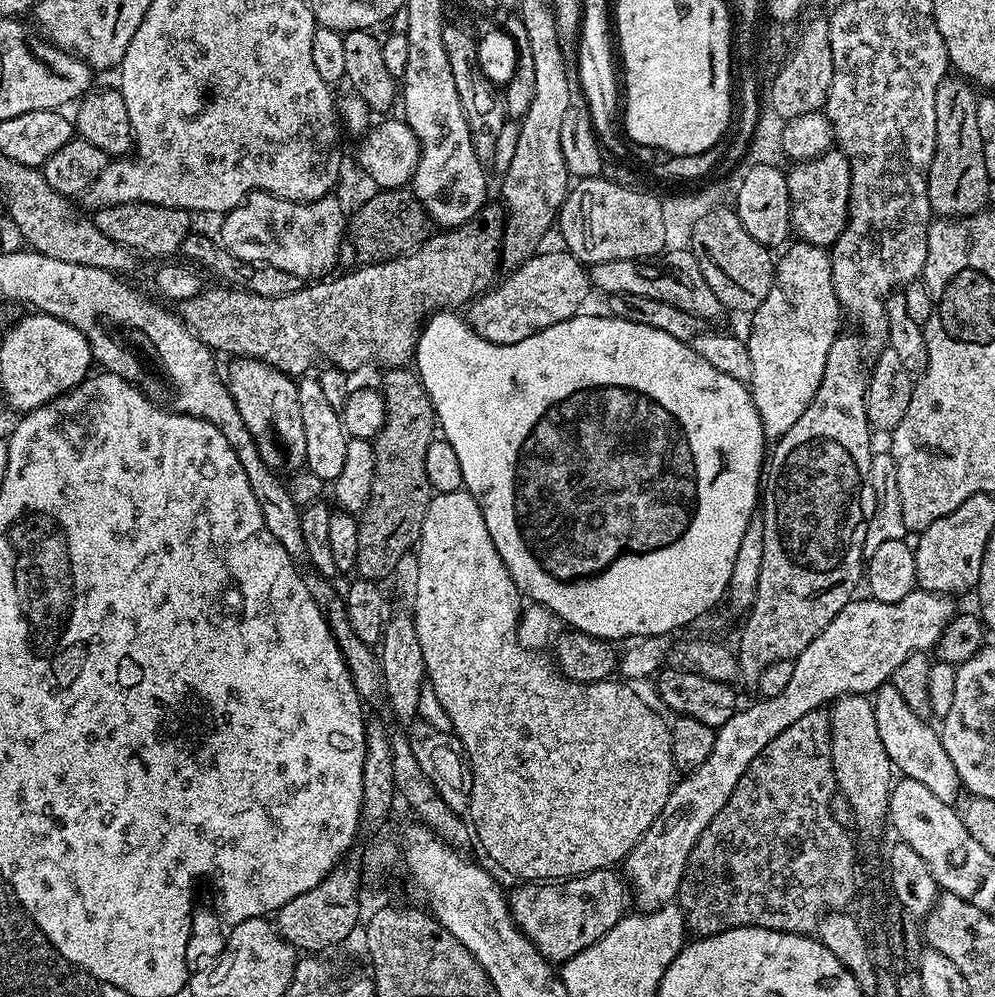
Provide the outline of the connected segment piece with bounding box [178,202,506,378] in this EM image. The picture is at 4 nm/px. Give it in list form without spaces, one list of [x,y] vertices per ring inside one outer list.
[[[485,203],[478,215],[462,226],[432,234],[407,255],[353,267],[353,272],[337,280],[320,278],[309,283],[312,284],[309,288],[301,286],[282,297],[260,297],[235,286],[205,287],[194,298],[179,301],[178,315],[207,348],[217,353],[229,352],[232,358],[248,356],[252,360],[262,360],[293,378],[305,375],[311,364],[319,362],[320,356],[328,360],[324,362],[331,367],[349,374],[355,374],[367,364],[381,364],[384,370],[405,367],[415,357],[420,330],[433,312],[459,309],[456,308],[459,304],[467,305],[493,287],[497,279],[496,264],[498,268],[502,260],[506,212],[499,203],[492,203]]]

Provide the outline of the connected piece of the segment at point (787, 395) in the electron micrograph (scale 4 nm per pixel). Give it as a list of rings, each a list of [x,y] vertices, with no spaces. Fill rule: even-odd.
[[[803,242],[795,243],[789,243],[783,249],[785,252],[775,261],[770,294],[766,294],[762,306],[758,306],[751,313],[752,329],[746,335],[750,363],[754,365],[754,374],[750,381],[752,401],[760,415],[764,435],[772,442],[784,436],[786,430],[790,430],[790,426],[794,426],[794,422],[802,418],[806,406],[810,406],[826,370],[826,354],[830,354],[830,346],[834,346],[837,336],[842,332],[842,309],[834,294],[829,249],[815,248],[813,244]]]

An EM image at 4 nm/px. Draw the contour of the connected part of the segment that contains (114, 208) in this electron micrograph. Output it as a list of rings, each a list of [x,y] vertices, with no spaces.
[[[111,204],[105,208],[95,209],[94,219],[98,230],[102,230],[106,238],[132,249],[144,258],[147,256],[175,257],[180,251],[183,240],[194,228],[193,217],[184,208],[153,204]]]

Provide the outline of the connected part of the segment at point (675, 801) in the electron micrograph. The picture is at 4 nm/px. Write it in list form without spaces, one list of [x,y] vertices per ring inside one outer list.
[[[923,590],[910,592],[901,601],[896,602],[882,602],[873,598],[860,599],[854,598],[845,608],[838,610],[834,622],[830,622],[830,626],[826,626],[826,630],[822,630],[822,634],[818,634],[818,638],[814,638],[814,642],[810,642],[810,646],[806,646],[806,650],[802,650],[802,654],[796,656],[792,661],[794,674],[790,677],[790,683],[782,690],[782,694],[756,698],[753,704],[748,704],[745,708],[743,705],[732,715],[730,722],[716,729],[714,750],[710,750],[710,758],[706,758],[706,762],[702,762],[698,770],[687,773],[673,783],[670,798],[666,806],[662,806],[662,814],[654,818],[650,830],[642,834],[640,841],[622,861],[622,872],[626,877],[631,899],[637,904],[636,908],[639,911],[652,912],[655,908],[673,903],[677,899],[686,862],[702,830],[706,830],[706,826],[714,822],[714,814],[718,814],[718,810],[722,810],[722,806],[730,802],[730,794],[734,794],[734,786],[738,786],[750,762],[754,762],[754,758],[760,756],[762,750],[766,750],[766,746],[774,742],[774,738],[778,738],[782,730],[786,730],[786,726],[798,722],[802,714],[821,711],[840,696],[875,693],[877,688],[891,681],[894,670],[898,670],[898,666],[902,666],[902,662],[906,662],[910,654],[935,649],[942,630],[946,630],[946,626],[958,612],[952,596],[941,596],[938,592]]]

